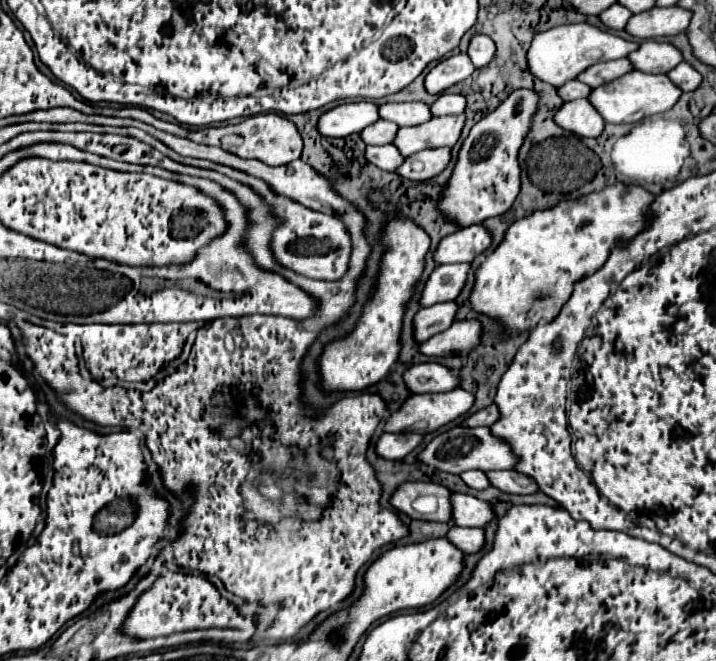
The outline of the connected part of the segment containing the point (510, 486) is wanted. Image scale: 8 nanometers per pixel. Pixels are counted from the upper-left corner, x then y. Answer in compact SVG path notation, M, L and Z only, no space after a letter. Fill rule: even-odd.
M516 470L486 472L486 476L494 488L508 492L508 494L534 494L534 492L538 492L536 482L532 482L532 478L528 478Z

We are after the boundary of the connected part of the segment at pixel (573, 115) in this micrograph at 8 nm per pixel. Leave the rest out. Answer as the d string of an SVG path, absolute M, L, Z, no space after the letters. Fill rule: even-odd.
M572 100L564 102L556 114L554 120L560 128L574 132L584 138L596 138L604 130L604 120L594 110L594 106L588 100Z

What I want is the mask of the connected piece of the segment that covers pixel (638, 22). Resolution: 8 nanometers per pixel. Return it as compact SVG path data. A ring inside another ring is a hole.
M670 6L670 8L652 8L640 14L634 14L628 20L628 26L624 28L634 38L660 38L660 36L674 36L680 32L686 32L688 22L692 18L692 12Z

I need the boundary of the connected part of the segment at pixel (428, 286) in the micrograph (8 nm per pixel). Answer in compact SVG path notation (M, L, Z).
M470 264L436 266L424 284L424 290L420 296L420 306L432 306L438 302L454 300L466 282L468 268L470 268Z

